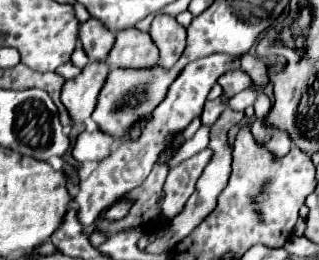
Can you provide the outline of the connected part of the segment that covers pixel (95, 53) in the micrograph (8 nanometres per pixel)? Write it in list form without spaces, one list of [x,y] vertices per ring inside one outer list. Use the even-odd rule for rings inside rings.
[[[89,18],[79,26],[79,38],[91,62],[107,60],[107,54],[115,42],[115,36],[105,28],[105,24],[93,18]]]

